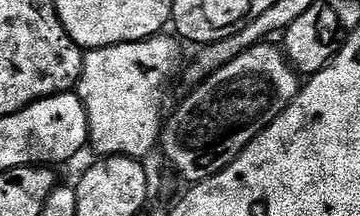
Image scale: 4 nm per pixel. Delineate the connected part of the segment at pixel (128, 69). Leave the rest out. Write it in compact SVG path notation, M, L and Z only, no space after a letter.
M165 36L147 38L145 42L127 42L117 46L90 50L85 53L84 67L80 73L78 93L88 117L88 140L95 144L97 155L123 156L137 160L147 159L152 149L157 149L162 136L160 109L164 106L164 85L172 74L176 62L176 46Z

